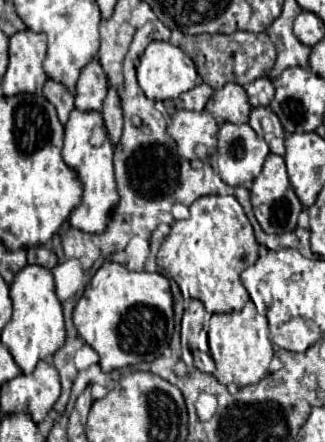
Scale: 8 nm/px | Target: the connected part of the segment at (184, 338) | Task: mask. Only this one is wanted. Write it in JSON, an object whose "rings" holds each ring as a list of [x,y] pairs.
{"rings":[[[191,299],[189,301],[190,303],[182,316],[180,343],[182,346],[189,348],[192,355],[195,353],[195,351],[201,351],[201,353],[209,353],[209,355],[211,355],[208,344],[208,330],[211,314],[206,311],[204,305],[199,300]]]}

